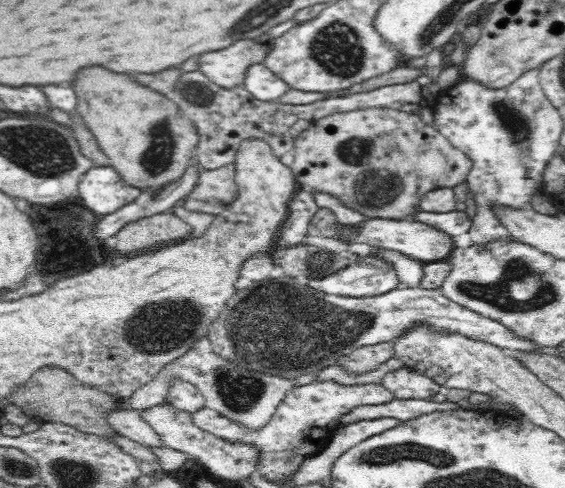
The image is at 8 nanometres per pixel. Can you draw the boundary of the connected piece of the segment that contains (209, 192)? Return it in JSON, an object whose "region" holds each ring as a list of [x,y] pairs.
{"region":[[[231,163],[215,170],[204,169],[192,193],[181,202],[181,205],[192,212],[222,215],[232,208],[238,196],[235,163]]]}

